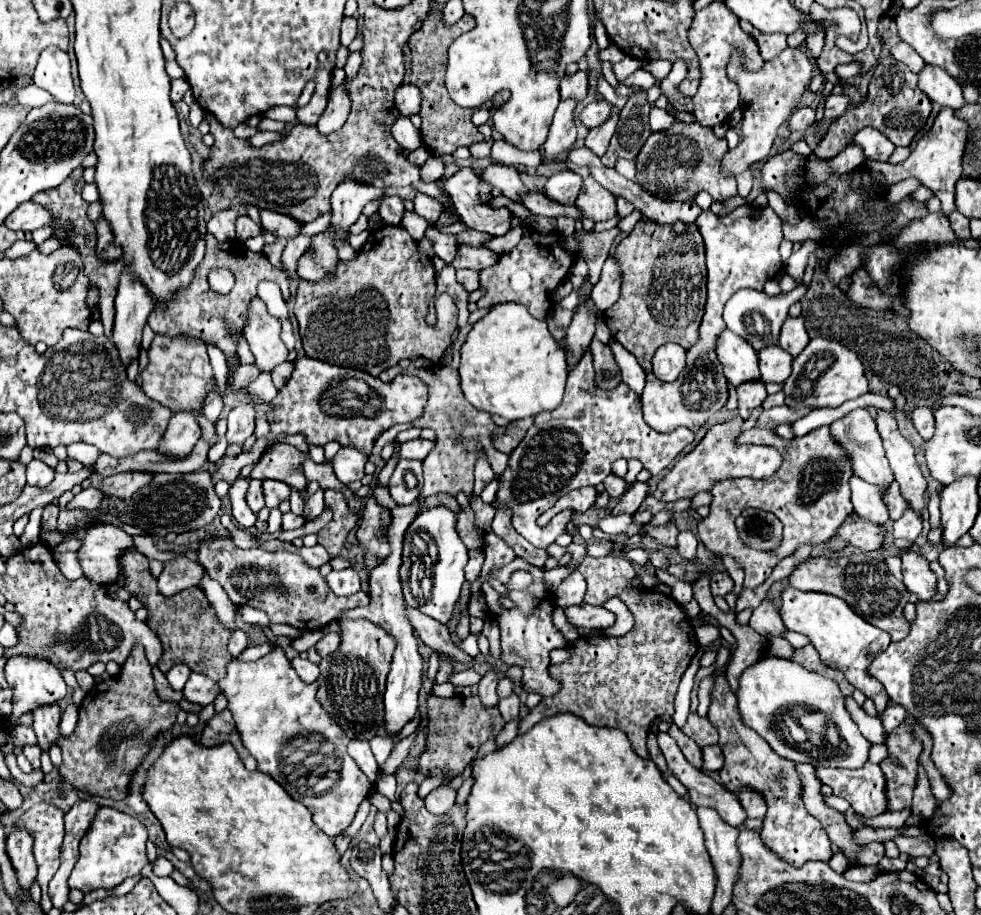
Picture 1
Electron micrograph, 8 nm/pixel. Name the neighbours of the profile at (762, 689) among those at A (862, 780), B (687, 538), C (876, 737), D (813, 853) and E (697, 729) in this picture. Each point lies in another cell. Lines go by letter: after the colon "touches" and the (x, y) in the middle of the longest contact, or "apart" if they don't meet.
A: touches (843, 767)
B: apart
C: touches (856, 722)
D: touches (758, 733)
E: apart

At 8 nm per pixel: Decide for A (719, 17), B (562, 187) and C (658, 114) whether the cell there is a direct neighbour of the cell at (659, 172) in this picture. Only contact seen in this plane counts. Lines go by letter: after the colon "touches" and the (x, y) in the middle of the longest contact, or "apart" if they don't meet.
A: touches (703, 125)
B: apart
C: touches (665, 130)

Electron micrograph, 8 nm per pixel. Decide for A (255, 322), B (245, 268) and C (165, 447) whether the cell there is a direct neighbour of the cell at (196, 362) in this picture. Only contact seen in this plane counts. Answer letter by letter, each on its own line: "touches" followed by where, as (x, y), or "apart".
A: apart
B: touches (182, 337)
C: touches (186, 411)

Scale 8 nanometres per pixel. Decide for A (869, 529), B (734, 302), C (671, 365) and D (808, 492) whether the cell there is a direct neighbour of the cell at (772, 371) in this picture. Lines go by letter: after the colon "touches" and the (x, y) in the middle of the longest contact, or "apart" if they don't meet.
A: apart
B: touches (767, 345)
C: apart
D: apart

